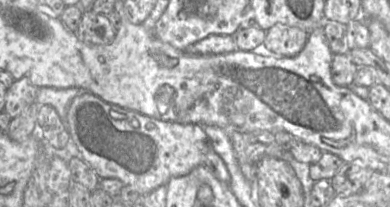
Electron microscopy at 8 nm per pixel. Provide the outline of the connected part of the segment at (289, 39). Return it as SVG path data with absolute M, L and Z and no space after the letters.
M276 24L266 31L263 45L277 56L294 57L304 48L308 34L298 27Z

